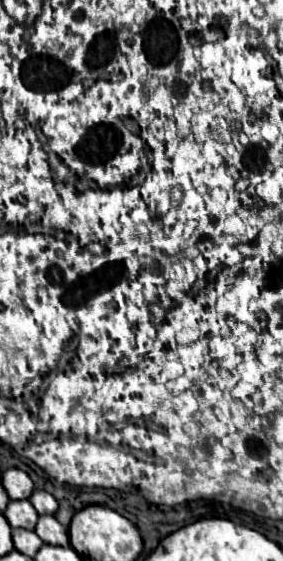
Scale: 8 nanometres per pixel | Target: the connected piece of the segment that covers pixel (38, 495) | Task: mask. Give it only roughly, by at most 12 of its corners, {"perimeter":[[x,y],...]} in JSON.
{"perimeter":[[34,491],[30,503],[40,515],[58,511],[56,499],[46,491]]}

